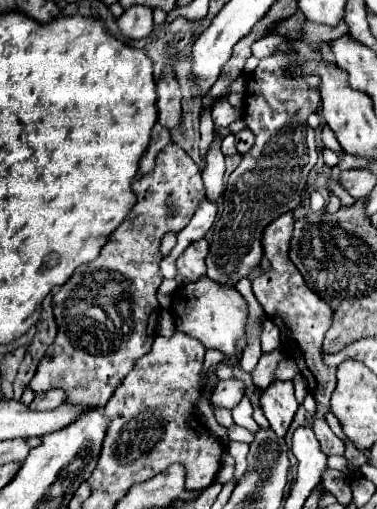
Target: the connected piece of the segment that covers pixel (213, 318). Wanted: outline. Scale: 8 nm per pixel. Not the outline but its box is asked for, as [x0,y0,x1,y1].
[174,276,248,356]

